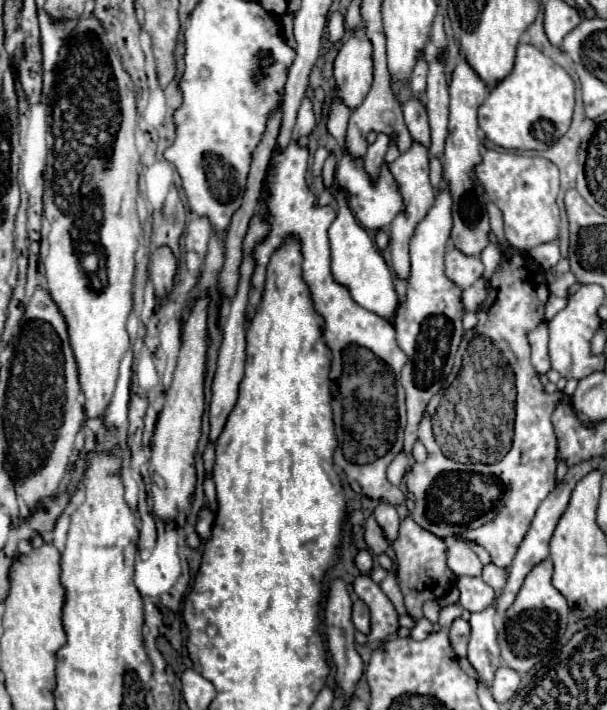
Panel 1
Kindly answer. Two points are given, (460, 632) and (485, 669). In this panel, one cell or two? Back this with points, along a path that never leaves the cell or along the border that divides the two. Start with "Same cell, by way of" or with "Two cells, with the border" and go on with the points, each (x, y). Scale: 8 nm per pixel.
Two cells, with the border (467, 657), (467, 647), (471, 636), (471, 626), (469, 621)

